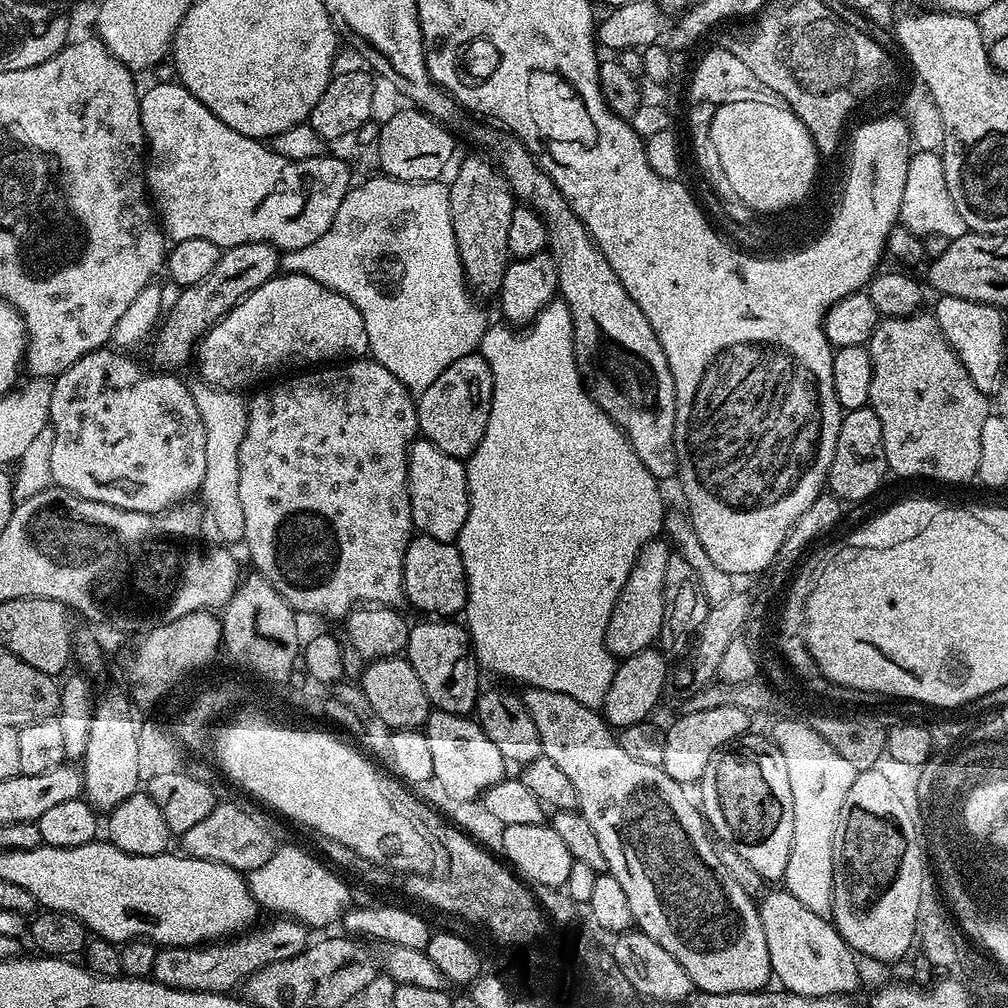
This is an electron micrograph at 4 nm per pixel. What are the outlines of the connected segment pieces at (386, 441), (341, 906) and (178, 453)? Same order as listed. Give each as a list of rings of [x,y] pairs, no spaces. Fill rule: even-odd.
[[[352,358],[347,362],[336,362],[331,366],[320,366],[317,372],[304,372],[301,376],[292,376],[289,380],[284,380],[281,384],[276,384],[273,388],[261,387],[261,392],[253,391],[252,398],[247,401],[248,421],[246,422],[245,436],[242,438],[240,449],[238,450],[238,502],[242,502],[242,518],[244,519],[244,539],[243,543],[248,544],[248,556],[252,559],[252,568],[260,574],[285,599],[289,606],[297,613],[313,612],[316,616],[329,616],[336,620],[347,617],[353,608],[360,605],[368,606],[396,606],[404,600],[404,583],[402,582],[402,566],[404,565],[404,555],[406,546],[410,543],[414,535],[412,526],[412,515],[410,514],[410,494],[408,493],[408,450],[412,446],[412,441],[418,436],[418,418],[416,417],[416,400],[413,393],[408,391],[386,366],[382,366],[371,358]]]
[[[277,847],[268,861],[247,873],[250,894],[261,909],[269,908],[272,911],[269,913],[298,920],[309,929],[324,928],[335,920],[337,923],[349,911],[352,896],[347,886],[335,876],[337,873],[323,859],[320,860],[315,860],[304,848]]]
[[[105,346],[78,358],[74,366],[67,368],[61,376],[51,381],[52,393],[50,394],[49,421],[52,429],[53,448],[50,450],[50,474],[52,482],[66,484],[75,488],[86,497],[92,496],[99,500],[108,500],[115,504],[128,505],[131,508],[158,508],[179,505],[187,501],[191,494],[199,493],[205,477],[206,467],[206,430],[203,429],[202,417],[198,414],[198,407],[194,404],[192,389],[186,383],[183,384],[176,374],[156,374],[160,376],[144,376],[144,372],[131,360],[131,355],[120,350],[113,350]]]

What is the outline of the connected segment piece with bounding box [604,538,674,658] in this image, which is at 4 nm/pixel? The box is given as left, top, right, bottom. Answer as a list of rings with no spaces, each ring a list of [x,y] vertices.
[[[664,538],[652,540],[641,550],[640,557],[636,559],[630,570],[630,578],[626,578],[626,586],[622,586],[622,594],[618,594],[618,602],[606,626],[604,641],[613,656],[623,658],[630,654],[638,654],[653,647],[659,641],[664,609],[666,562],[670,562],[673,555],[669,541]]]

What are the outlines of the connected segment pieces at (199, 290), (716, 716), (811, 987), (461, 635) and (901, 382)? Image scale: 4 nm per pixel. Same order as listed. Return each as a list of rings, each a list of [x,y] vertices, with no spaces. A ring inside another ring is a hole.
[[[246,242],[242,246],[225,248],[221,251],[218,262],[214,266],[214,270],[210,270],[210,274],[206,274],[206,278],[202,278],[202,282],[194,282],[193,284],[181,287],[179,298],[177,298],[172,309],[169,309],[167,314],[163,317],[162,323],[159,325],[158,331],[154,336],[156,345],[152,348],[152,360],[160,367],[157,369],[180,370],[176,368],[182,367],[187,360],[189,363],[189,361],[193,359],[194,349],[196,345],[199,344],[200,339],[204,337],[227,312],[234,310],[234,306],[238,306],[251,292],[258,290],[258,286],[262,286],[281,271],[281,255],[281,249],[276,248],[272,244],[267,244],[266,242]]]
[[[714,706],[714,710],[698,710],[684,712],[673,722],[667,725],[664,737],[666,738],[666,754],[662,757],[660,767],[674,782],[685,786],[695,785],[704,777],[706,766],[710,766],[710,758],[722,746],[731,740],[739,740],[749,731],[748,720],[750,713],[738,706]]]
[[[787,890],[780,892],[765,891],[759,897],[758,907],[760,909],[760,921],[762,930],[766,934],[766,946],[770,950],[770,966],[773,977],[778,981],[779,987],[786,992],[793,992],[799,996],[848,996],[860,984],[860,968],[856,965],[857,953],[852,947],[841,939],[835,924],[831,919],[814,914],[794,894]]]
[[[452,618],[421,620],[424,620],[421,624],[413,623],[408,629],[406,659],[414,674],[418,674],[418,682],[422,682],[429,705],[442,712],[471,717],[482,691],[482,672],[473,653],[467,627],[463,623],[455,624],[457,621]]]
[[[917,314],[915,316],[890,316],[881,319],[873,330],[871,338],[868,339],[867,349],[872,363],[872,378],[870,380],[870,407],[874,414],[878,414],[878,422],[882,422],[882,446],[886,450],[886,462],[888,471],[896,476],[917,476],[920,480],[937,480],[940,484],[968,484],[976,480],[978,474],[978,462],[982,459],[982,426],[990,414],[988,408],[989,397],[974,382],[970,382],[970,374],[966,374],[966,366],[958,362],[958,354],[946,342],[946,334],[938,326],[935,315]]]

